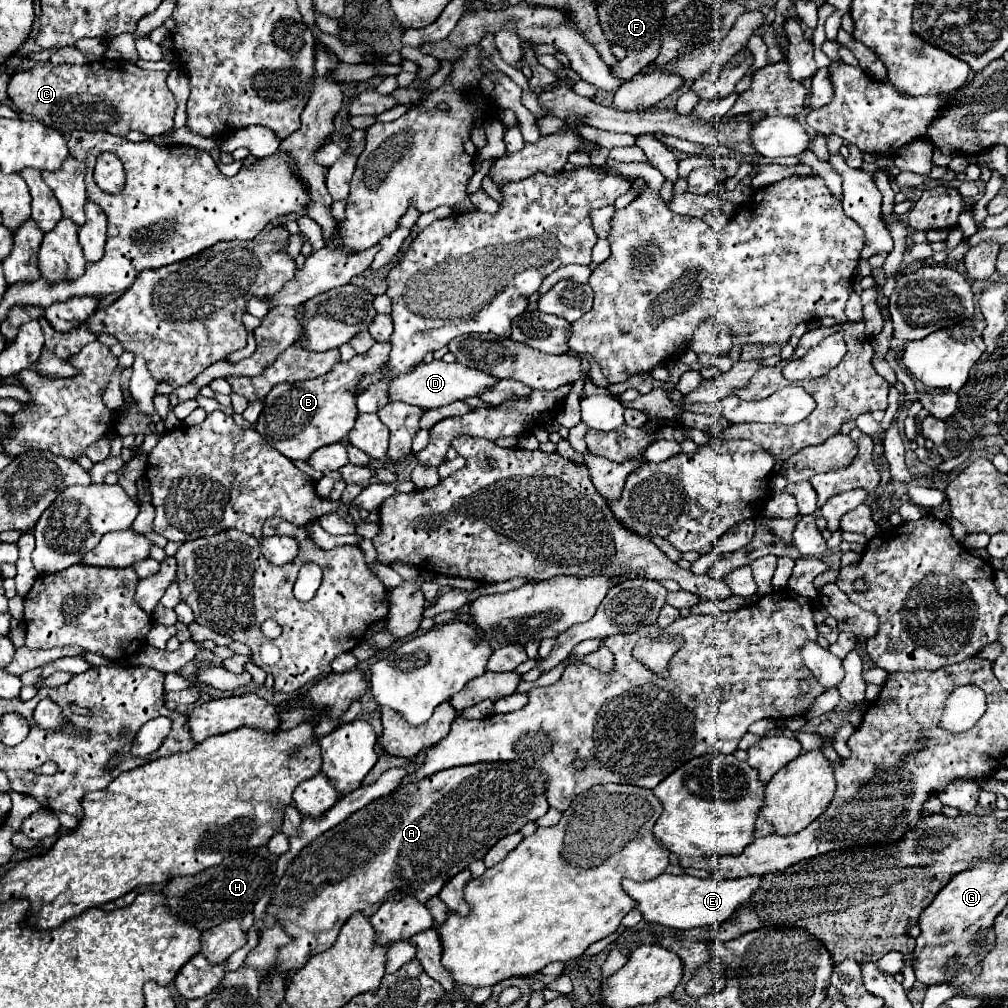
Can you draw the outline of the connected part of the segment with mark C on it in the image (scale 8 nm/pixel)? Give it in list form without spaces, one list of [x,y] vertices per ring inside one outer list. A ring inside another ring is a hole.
[[[123,59],[59,67],[45,63],[29,71],[17,71],[9,81],[7,93],[21,113],[43,121],[47,127],[61,133],[83,129],[109,131],[125,137],[129,131],[141,131],[155,137],[173,129],[173,115],[177,109],[165,79],[165,71],[145,71]]]

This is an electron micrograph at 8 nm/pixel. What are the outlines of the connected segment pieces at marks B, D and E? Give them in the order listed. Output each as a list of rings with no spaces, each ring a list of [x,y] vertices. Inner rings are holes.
[[[375,343],[367,353],[355,355],[351,361],[339,361],[321,377],[303,379],[297,383],[279,383],[267,397],[265,407],[257,421],[257,431],[267,439],[277,451],[287,455],[291,461],[307,461],[313,451],[319,447],[337,443],[347,437],[355,425],[357,405],[355,405],[355,387],[357,383],[381,369],[389,361],[389,343]]]
[[[431,361],[431,363],[419,363],[411,373],[399,375],[395,379],[391,379],[391,401],[403,401],[421,409],[435,409],[435,407],[443,407],[449,405],[453,401],[463,401],[467,397],[479,397],[481,393],[485,393],[487,389],[495,387],[499,379],[495,379],[493,375],[487,375],[485,371],[473,369],[473,367],[465,367],[461,363],[445,363],[445,361]]]
[[[661,873],[651,881],[629,881],[625,879],[623,891],[629,893],[637,903],[643,919],[649,923],[659,923],[675,929],[691,929],[705,925],[719,925],[727,921],[733,911],[753,895],[761,885],[761,875],[747,875],[737,879],[725,879],[719,875],[713,877],[691,877],[691,875],[667,875]]]

